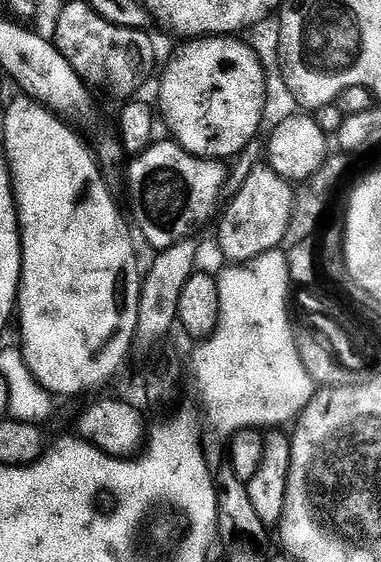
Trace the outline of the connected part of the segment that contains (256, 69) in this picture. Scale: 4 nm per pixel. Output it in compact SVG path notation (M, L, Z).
M213 35L211 37L197 37L188 39L183 42L184 46L173 55L168 61L168 66L164 69L164 78L160 81L160 105L158 104L158 113L168 124L168 129L176 144L181 145L188 153L194 154L196 157L206 157L209 159L231 159L237 153L242 151L242 147L246 147L246 143L257 140L260 133L260 121L263 118L264 97L267 95L267 87L265 85L264 69L260 65L259 59L255 55L255 51L243 40L237 39L232 35Z

